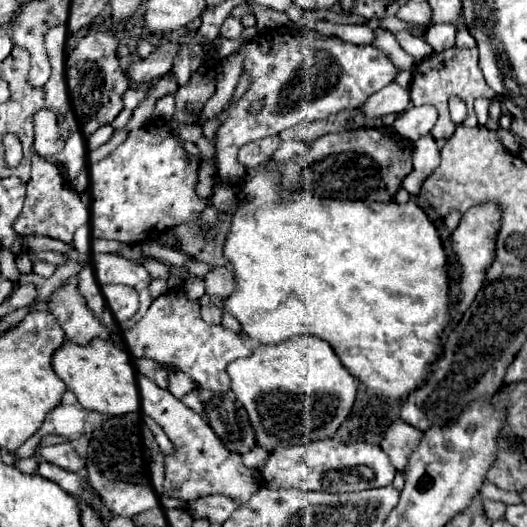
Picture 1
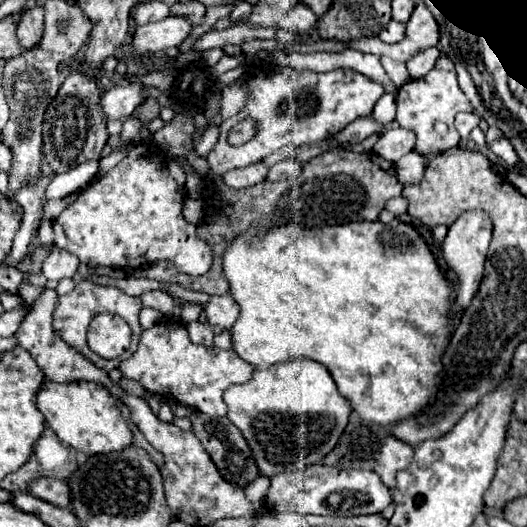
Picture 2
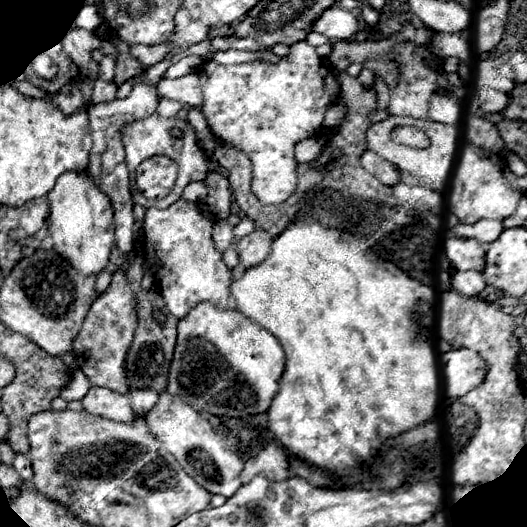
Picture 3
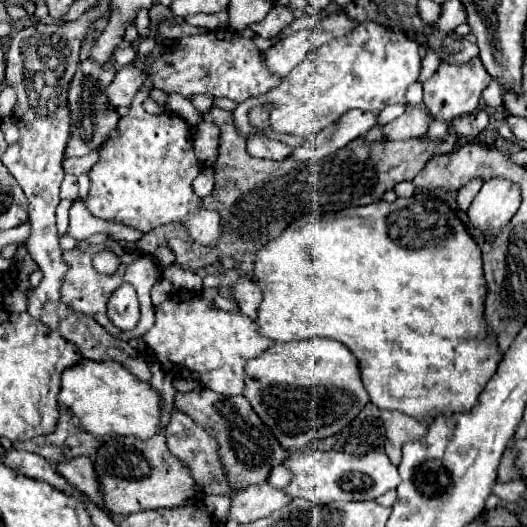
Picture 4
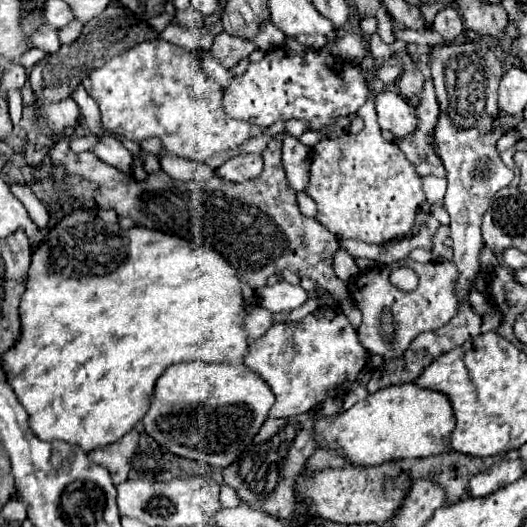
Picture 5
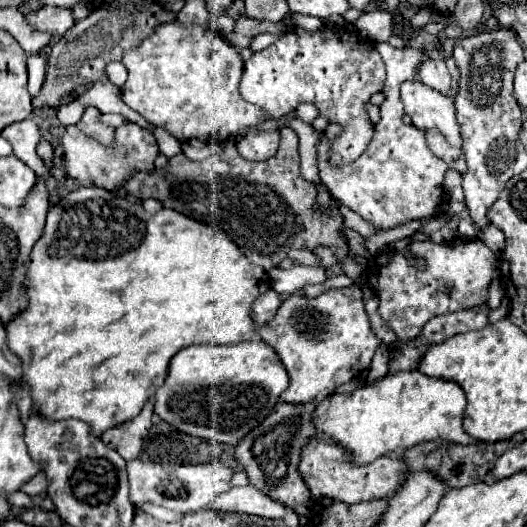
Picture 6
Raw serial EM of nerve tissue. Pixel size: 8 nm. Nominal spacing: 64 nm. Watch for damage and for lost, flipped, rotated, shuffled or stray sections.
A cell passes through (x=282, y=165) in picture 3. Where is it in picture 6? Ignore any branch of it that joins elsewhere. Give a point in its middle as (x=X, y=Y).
(x=398, y=180)

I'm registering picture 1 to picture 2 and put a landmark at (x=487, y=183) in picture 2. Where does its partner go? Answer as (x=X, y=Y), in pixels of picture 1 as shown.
(x=504, y=165)

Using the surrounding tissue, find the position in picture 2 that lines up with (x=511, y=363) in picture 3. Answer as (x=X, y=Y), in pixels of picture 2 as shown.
(x=501, y=187)

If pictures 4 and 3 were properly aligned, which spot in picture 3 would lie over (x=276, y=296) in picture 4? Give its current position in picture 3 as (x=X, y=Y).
(x=271, y=278)

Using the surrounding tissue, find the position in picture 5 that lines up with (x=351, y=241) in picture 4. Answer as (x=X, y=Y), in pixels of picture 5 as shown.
(x=159, y=263)

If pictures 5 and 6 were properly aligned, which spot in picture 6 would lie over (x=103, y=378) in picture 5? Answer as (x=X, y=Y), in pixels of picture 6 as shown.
(x=117, y=355)

